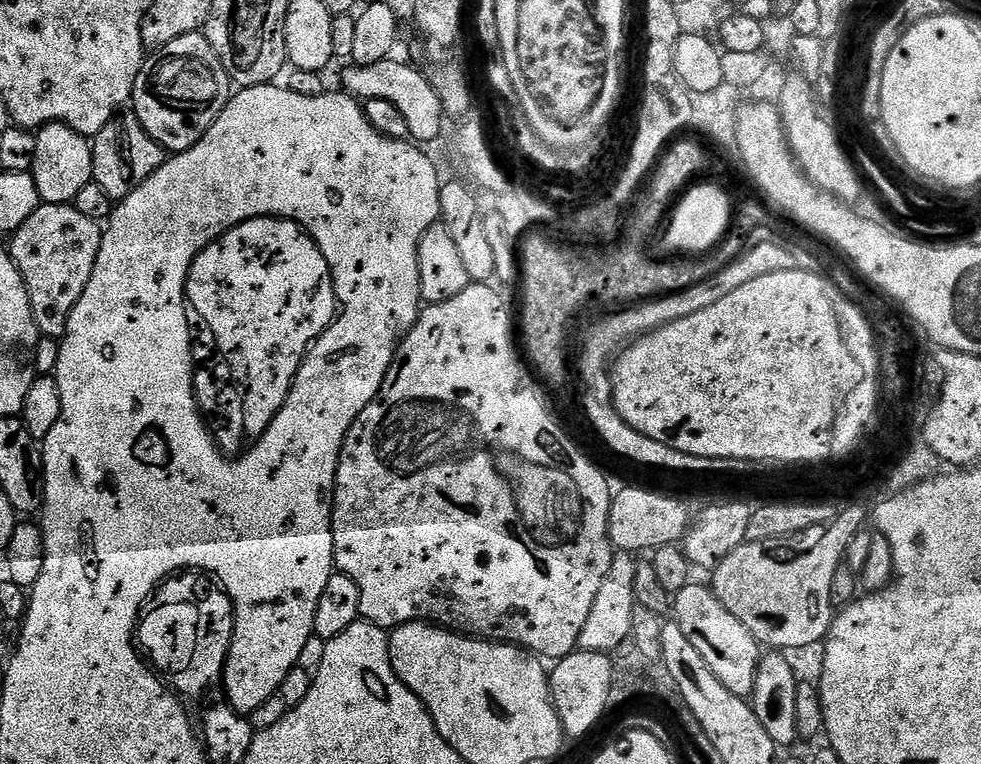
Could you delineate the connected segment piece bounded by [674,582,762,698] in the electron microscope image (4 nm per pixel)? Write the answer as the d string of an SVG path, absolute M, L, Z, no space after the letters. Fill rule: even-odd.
M693 582L687 584L674 596L674 623L682 626L686 638L706 658L706 666L718 674L722 686L734 694L745 698L751 697L754 690L754 678L762 659L762 646L746 626L716 597L707 583Z

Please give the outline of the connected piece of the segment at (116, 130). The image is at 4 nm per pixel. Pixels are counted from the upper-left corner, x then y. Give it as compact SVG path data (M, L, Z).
M131 110L121 111L115 118L101 130L91 141L92 145L92 179L113 202L119 202L127 198L150 174L154 174L164 165L166 153L164 147L142 126L136 113Z

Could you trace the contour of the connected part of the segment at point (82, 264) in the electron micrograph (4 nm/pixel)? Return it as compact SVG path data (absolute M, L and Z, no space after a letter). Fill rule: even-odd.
M75 203L46 204L22 222L18 231L11 233L10 251L13 262L22 274L22 282L30 298L30 310L41 337L63 340L66 326L98 258L102 228L97 221L78 214Z

